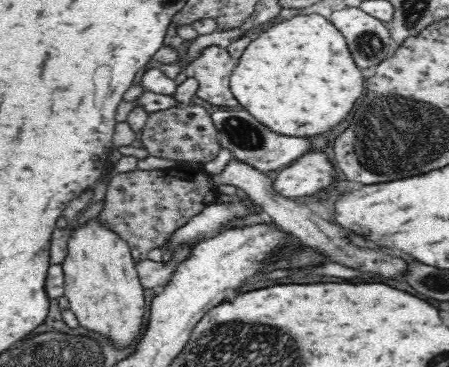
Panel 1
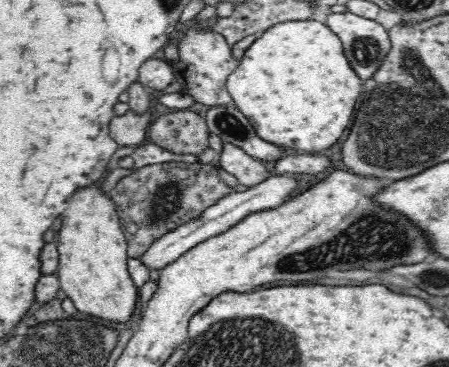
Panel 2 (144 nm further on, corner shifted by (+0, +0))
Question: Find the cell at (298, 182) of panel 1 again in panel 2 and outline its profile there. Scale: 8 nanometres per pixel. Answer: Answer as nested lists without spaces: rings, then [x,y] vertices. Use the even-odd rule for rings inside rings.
[[[272,174],[268,180],[264,180],[262,184],[254,186],[254,188],[246,188],[240,192],[232,192],[226,198],[218,200],[214,206],[206,208],[198,218],[178,226],[172,232],[166,232],[158,242],[154,242],[154,246],[150,246],[146,250],[146,254],[140,258],[144,262],[144,266],[148,266],[150,270],[164,270],[168,264],[176,262],[182,254],[186,254],[188,250],[192,250],[194,246],[198,246],[200,242],[218,236],[222,232],[226,232],[228,228],[234,228],[238,222],[242,222],[246,216],[250,214],[258,214],[260,210],[270,210],[270,208],[278,208],[280,204],[284,204],[286,200],[290,200],[292,190],[298,186],[296,178],[292,174]]]

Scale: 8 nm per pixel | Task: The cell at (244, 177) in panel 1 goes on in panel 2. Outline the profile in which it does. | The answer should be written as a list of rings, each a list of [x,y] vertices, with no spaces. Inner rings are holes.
[[[224,142],[222,154],[220,154],[220,164],[222,164],[222,170],[236,176],[240,186],[246,186],[246,188],[254,188],[270,178],[270,172],[266,172],[266,168],[262,166],[260,160],[252,158],[250,154],[246,154],[246,150],[242,150],[230,142]]]

